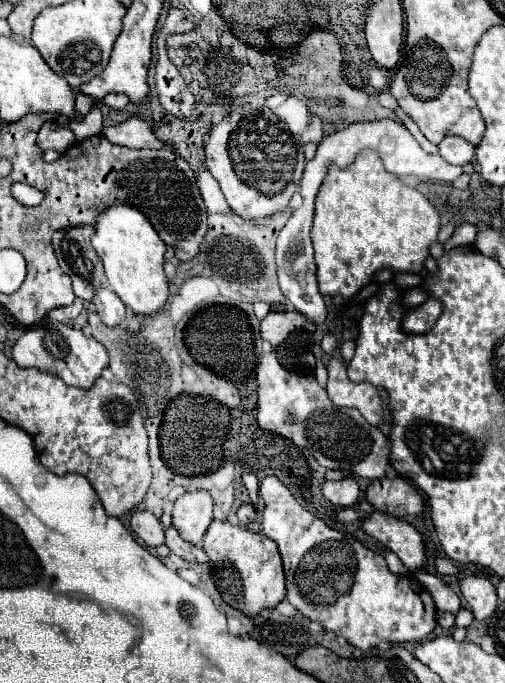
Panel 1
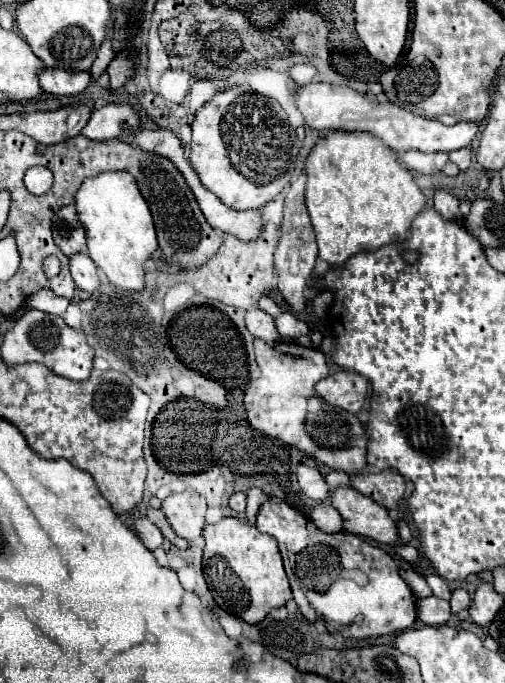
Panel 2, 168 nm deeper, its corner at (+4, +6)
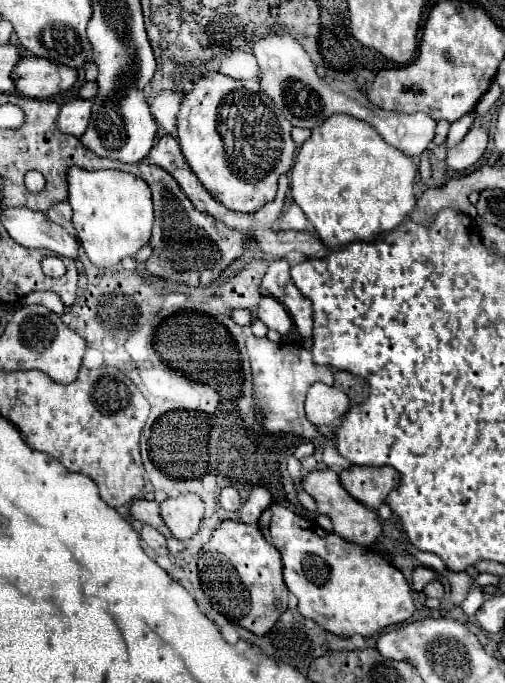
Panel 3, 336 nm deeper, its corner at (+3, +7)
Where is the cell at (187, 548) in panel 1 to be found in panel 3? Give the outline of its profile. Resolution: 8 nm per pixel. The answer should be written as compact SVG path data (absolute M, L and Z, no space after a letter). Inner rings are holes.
M140 498L140 500L134 500L134 504L132 504L132 508L130 508L130 512L134 514L134 518L136 520L140 520L140 522L144 522L144 524L150 524L150 526L154 526L154 528L164 528L164 520L162 520L162 516L160 516L160 508L158 508L158 504L152 500L144 500L144 498Z

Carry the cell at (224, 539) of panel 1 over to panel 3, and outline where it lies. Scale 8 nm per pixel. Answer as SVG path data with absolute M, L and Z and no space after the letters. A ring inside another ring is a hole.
M224 520L204 544L198 558L202 588L212 606L230 622L264 636L288 608L288 588L282 578L282 556L268 544L256 524ZM204 556L208 556L208 580L204 582Z

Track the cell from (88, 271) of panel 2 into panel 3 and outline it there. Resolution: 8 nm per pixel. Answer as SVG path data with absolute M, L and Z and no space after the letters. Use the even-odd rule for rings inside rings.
M8 208L2 212L2 224L8 234L26 248L48 248L70 260L78 260L78 240L46 214L28 208Z

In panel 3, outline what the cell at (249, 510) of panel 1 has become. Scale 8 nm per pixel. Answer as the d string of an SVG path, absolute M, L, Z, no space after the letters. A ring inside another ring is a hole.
M224 488L220 494L220 504L226 510L240 510L240 494L236 488Z

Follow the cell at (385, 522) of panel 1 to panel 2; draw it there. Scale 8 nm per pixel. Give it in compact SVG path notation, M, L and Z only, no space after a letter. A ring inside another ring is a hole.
M337 487L329 493L329 501L343 517L343 531L369 537L385 545L397 543L397 525L391 521L385 507L363 497L351 487Z

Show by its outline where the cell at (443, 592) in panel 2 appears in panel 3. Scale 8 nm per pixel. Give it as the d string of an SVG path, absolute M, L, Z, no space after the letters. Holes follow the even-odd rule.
M432 580L432 582L428 582L428 584L426 584L424 594L426 594L426 596L430 596L430 598L444 598L446 588L444 588L444 584L442 584L440 580Z

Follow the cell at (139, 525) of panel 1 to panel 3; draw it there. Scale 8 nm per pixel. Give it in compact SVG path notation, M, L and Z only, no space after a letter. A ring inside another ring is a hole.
M144 524L140 536L142 536L142 540L144 540L152 550L156 550L156 552L160 552L160 554L166 554L166 538L164 538L156 528Z

